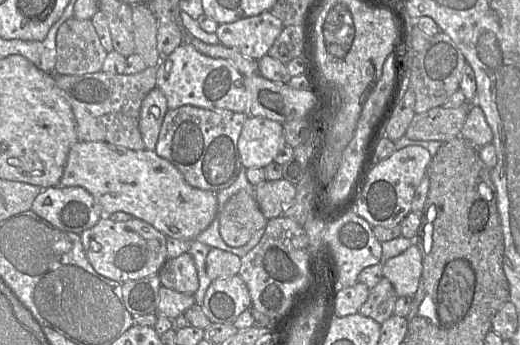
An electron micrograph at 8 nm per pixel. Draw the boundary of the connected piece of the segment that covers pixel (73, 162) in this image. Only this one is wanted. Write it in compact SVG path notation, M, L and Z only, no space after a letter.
M76 142L69 150L58 186L83 187L94 197L105 215L115 212L129 213L147 222L166 237L178 240L196 240L196 237L212 223L217 213L216 193L189 185L181 172L169 161L159 157L154 150L133 151L107 142Z

